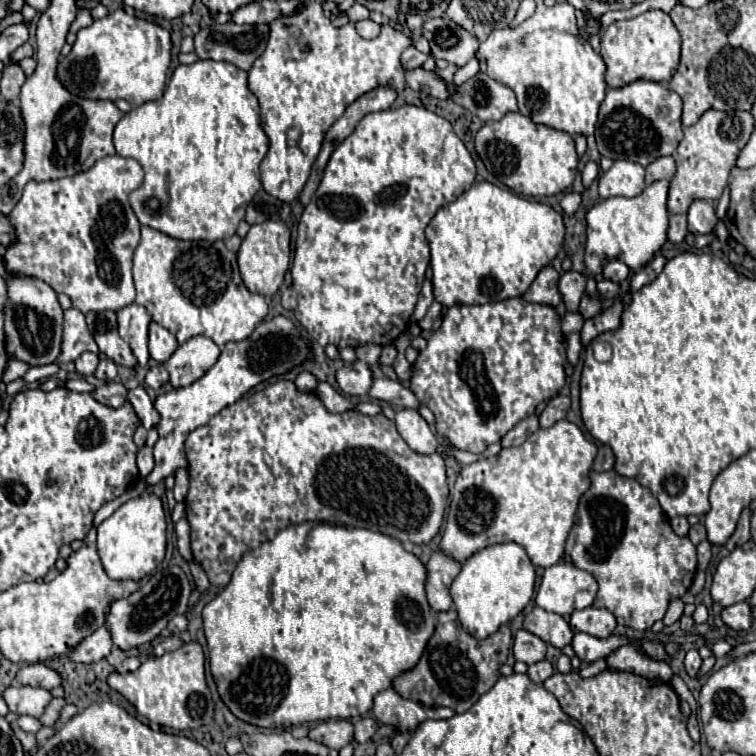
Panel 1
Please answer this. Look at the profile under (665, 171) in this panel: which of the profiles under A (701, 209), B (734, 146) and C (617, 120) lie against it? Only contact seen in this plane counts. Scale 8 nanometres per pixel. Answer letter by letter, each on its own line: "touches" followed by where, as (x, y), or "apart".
A: apart
B: touches (675, 167)
C: touches (658, 158)

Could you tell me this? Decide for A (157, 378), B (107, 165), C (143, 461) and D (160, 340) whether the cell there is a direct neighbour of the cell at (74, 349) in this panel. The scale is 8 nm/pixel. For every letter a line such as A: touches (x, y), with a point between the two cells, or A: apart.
A: apart
B: touches (79, 310)
C: apart
D: apart

